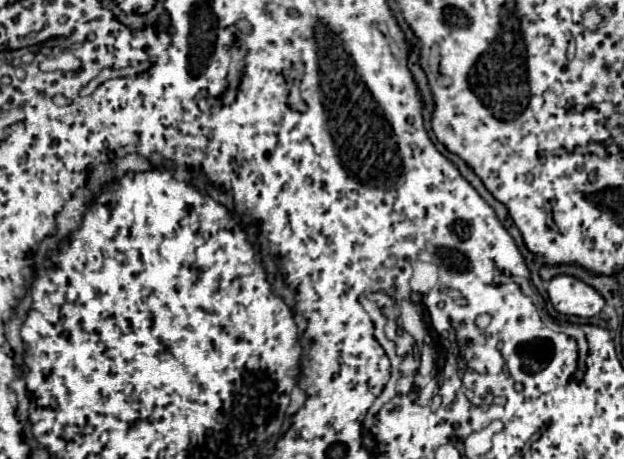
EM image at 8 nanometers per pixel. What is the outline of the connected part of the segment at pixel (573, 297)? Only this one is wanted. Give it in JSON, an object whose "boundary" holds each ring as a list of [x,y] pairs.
{"boundary":[[[559,275],[551,279],[547,293],[555,311],[563,315],[595,317],[605,307],[603,297],[595,289],[569,275]]]}

